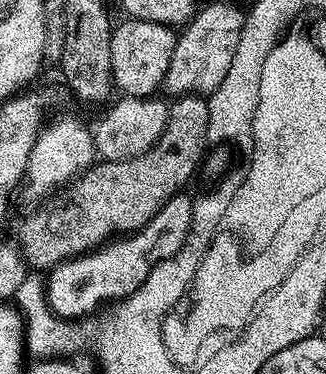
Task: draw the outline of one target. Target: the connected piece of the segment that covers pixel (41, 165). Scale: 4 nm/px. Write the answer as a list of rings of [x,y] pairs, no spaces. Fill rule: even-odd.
[[[63,116],[52,120],[42,127],[32,148],[31,158],[28,159],[28,170],[19,190],[28,206],[38,205],[48,199],[58,188],[75,180],[95,162],[96,148],[93,142],[92,131],[85,128],[77,119]]]

